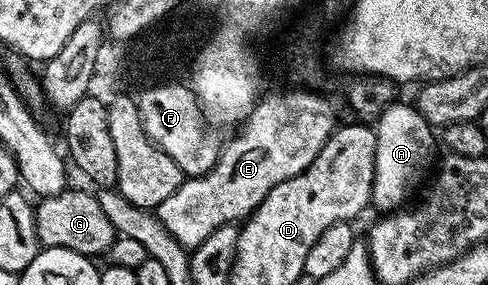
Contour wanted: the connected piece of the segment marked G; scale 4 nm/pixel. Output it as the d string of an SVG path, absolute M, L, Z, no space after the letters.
M69 187L58 195L43 198L39 204L35 206L36 226L43 248L62 247L96 259L99 253L100 256L107 254L117 239L116 228L106 219L106 211L102 211L102 203L98 203L95 192Z

